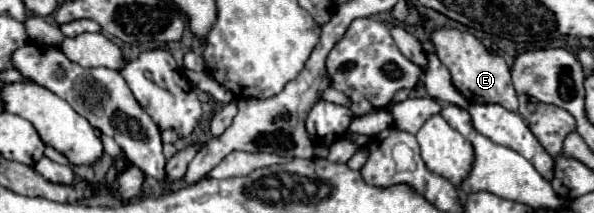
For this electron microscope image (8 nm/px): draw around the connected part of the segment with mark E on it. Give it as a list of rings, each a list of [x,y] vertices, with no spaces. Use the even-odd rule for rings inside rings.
[[[437,29],[433,31],[431,39],[437,47],[437,57],[451,71],[453,85],[467,97],[469,103],[499,103],[509,111],[517,111],[517,93],[513,89],[511,73],[503,57],[489,53],[477,37],[457,29]]]

